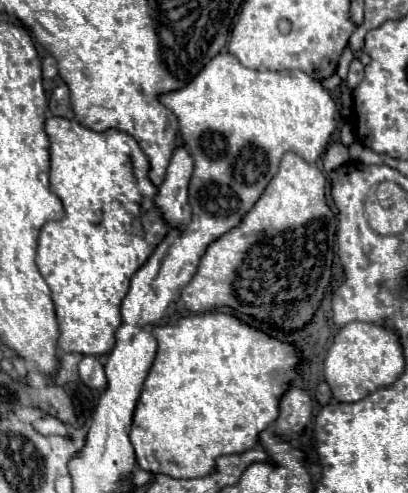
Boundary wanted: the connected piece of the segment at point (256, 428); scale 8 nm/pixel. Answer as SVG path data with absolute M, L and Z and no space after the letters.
M226 313L188 314L176 324L154 327L152 333L158 339L158 353L144 381L129 434L139 467L154 475L206 477L216 471L218 457L254 449L258 433L278 417L280 395L296 377L294 349Z

